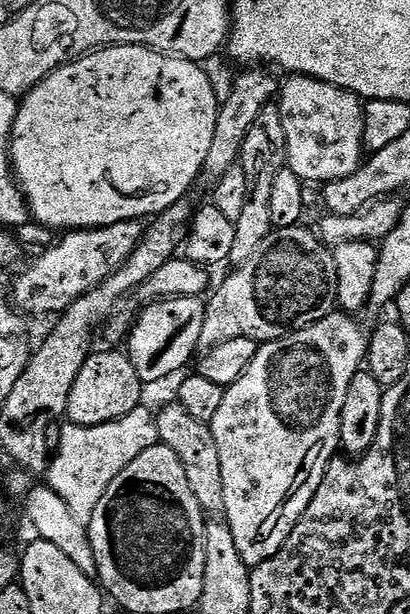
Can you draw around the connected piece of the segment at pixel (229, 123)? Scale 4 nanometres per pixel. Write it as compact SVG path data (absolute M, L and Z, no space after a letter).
M252 65L241 70L233 81L233 93L226 102L220 104L218 125L214 125L214 142L210 145L210 153L206 153L206 161L202 172L203 182L214 185L226 173L226 169L237 166L240 162L242 141L246 141L246 133L250 133L250 125L279 96L282 83L278 78L260 65Z

